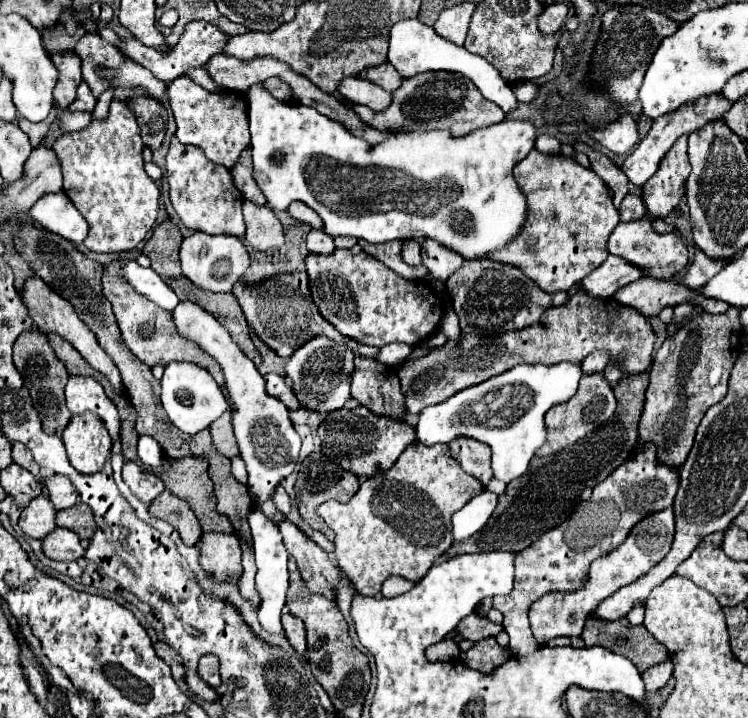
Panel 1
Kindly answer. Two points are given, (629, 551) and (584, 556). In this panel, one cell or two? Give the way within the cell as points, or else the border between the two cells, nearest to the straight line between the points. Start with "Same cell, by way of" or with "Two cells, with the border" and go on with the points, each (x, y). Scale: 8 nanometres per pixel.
Two cells, with the border (588, 576), (591, 563), (595, 559), (610, 555), (615, 549), (618, 549), (619, 545), (622, 545), (623, 541), (630, 537), (631, 532)

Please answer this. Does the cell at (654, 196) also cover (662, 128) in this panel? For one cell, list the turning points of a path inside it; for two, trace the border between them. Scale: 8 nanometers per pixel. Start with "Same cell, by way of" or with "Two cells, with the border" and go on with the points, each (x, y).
Two cells, with the border (641, 189), (658, 171), (663, 157), (668, 155), (671, 147), (682, 136), (688, 136)

